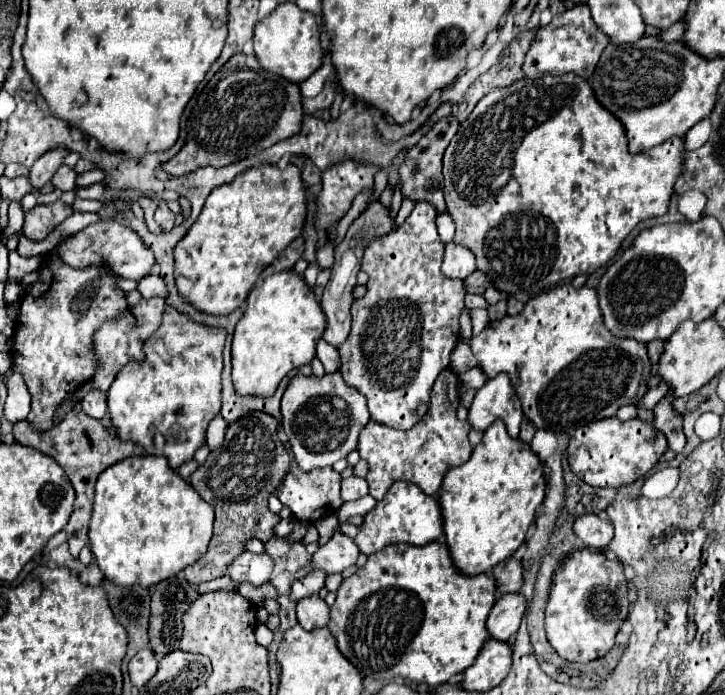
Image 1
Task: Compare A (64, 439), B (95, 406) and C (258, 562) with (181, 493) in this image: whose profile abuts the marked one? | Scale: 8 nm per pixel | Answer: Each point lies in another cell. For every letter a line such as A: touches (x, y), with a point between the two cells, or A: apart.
A: touches (94, 491)
B: apart
C: apart

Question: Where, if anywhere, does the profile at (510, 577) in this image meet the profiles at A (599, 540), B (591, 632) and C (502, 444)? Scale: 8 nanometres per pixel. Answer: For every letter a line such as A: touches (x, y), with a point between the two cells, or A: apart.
A: apart
B: apart
C: touches (499, 562)

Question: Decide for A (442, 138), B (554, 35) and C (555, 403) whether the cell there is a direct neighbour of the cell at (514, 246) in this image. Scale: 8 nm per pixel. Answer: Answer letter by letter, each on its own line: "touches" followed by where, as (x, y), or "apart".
A: touches (452, 138)
B: touches (558, 74)
C: touches (538, 294)

